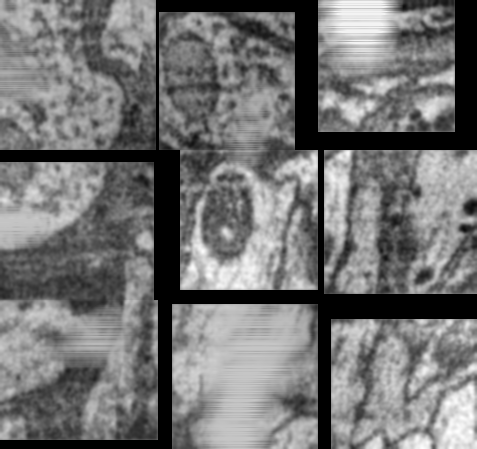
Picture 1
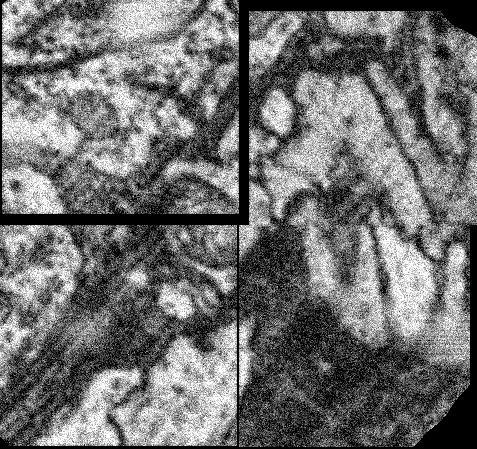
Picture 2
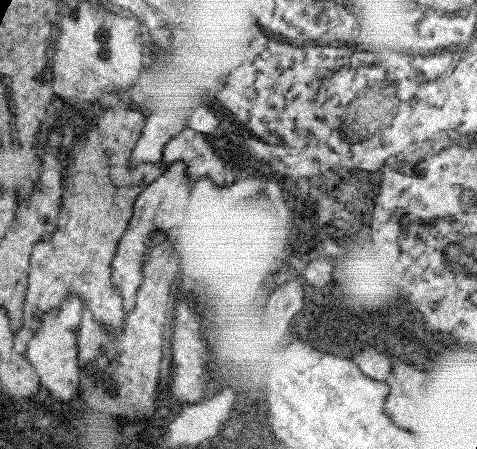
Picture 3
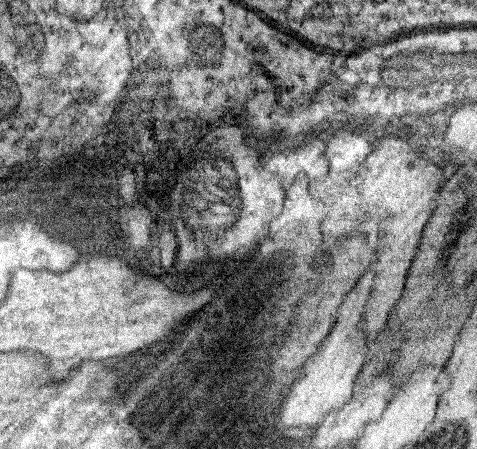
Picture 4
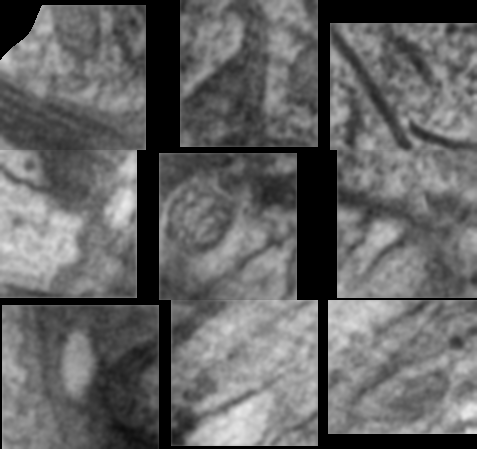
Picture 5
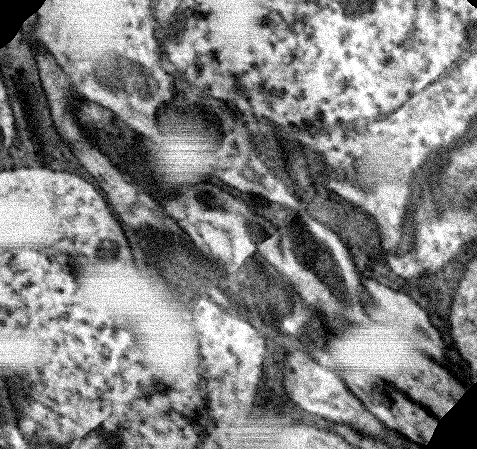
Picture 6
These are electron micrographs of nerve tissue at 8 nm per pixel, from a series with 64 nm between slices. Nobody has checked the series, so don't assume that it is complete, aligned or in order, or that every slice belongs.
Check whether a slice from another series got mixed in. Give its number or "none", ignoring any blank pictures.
6

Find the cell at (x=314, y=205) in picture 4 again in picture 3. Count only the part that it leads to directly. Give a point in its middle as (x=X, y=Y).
(x=161, y=205)

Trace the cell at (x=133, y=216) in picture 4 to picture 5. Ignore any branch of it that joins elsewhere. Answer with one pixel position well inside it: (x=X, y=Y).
(x=120, y=207)

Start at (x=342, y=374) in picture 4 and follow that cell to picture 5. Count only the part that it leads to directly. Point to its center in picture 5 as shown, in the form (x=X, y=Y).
(x=226, y=435)

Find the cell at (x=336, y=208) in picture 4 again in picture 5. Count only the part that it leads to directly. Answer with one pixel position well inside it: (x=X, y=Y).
(x=313, y=350)

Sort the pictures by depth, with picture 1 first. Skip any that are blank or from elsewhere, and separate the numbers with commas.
1, 3, 5, 2, 4

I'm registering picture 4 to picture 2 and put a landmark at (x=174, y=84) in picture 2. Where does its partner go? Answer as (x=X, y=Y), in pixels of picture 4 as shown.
(x=284, y=87)

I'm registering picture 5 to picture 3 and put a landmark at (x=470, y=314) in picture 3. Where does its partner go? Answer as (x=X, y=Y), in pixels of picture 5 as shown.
(x=27, y=64)

